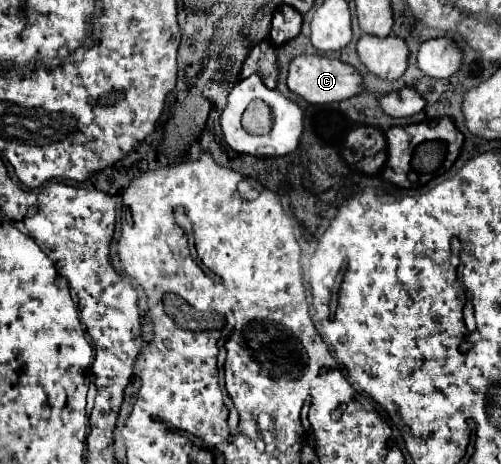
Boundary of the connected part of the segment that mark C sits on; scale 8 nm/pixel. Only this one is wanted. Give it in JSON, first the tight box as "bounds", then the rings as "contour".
{"bounds":[287,56,363,104],"contour":[[[297,56],[291,62],[287,86],[305,98],[309,104],[331,104],[341,102],[347,98],[353,98],[363,92],[363,76],[349,64],[337,60],[337,58],[325,58],[325,56]]]}

